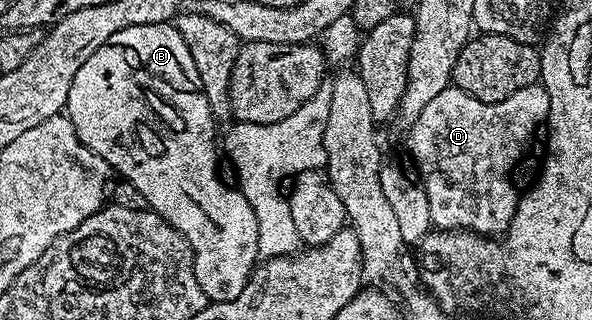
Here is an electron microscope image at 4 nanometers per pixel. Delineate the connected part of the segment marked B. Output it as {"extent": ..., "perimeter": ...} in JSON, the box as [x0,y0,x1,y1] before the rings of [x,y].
{"extent":[65,22,260,304],"perimeter":[[[168,22],[149,26],[129,26],[125,30],[117,30],[117,34],[113,34],[113,38],[109,38],[101,47],[93,50],[93,54],[89,54],[89,58],[85,58],[81,70],[77,70],[77,74],[73,78],[73,86],[69,86],[65,115],[71,119],[71,125],[79,141],[89,150],[93,150],[93,154],[100,156],[106,162],[108,169],[116,168],[120,172],[118,175],[138,190],[144,205],[187,239],[187,245],[191,248],[191,256],[195,259],[197,286],[201,286],[208,301],[213,304],[233,302],[233,298],[237,298],[241,294],[241,290],[245,290],[245,286],[251,280],[257,267],[257,261],[260,259],[257,214],[253,212],[253,206],[243,197],[243,193],[239,191],[238,187],[231,185],[230,188],[219,177],[219,164],[215,161],[217,136],[215,140],[215,132],[211,129],[211,123],[213,123],[211,107],[205,94],[200,90],[199,75],[193,66],[193,54],[189,54],[189,46],[185,46],[185,38],[181,38],[178,27],[174,23]]]}

